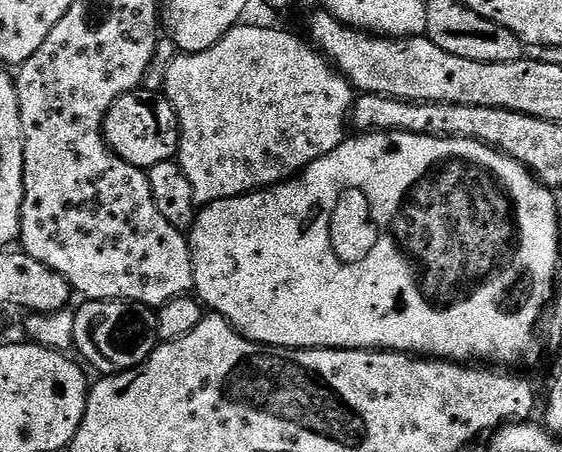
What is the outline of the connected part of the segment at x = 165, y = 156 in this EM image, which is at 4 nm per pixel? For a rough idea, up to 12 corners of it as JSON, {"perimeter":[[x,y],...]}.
{"perimeter":[[137,89],[104,119],[118,159],[141,169],[180,150],[163,94]]}

